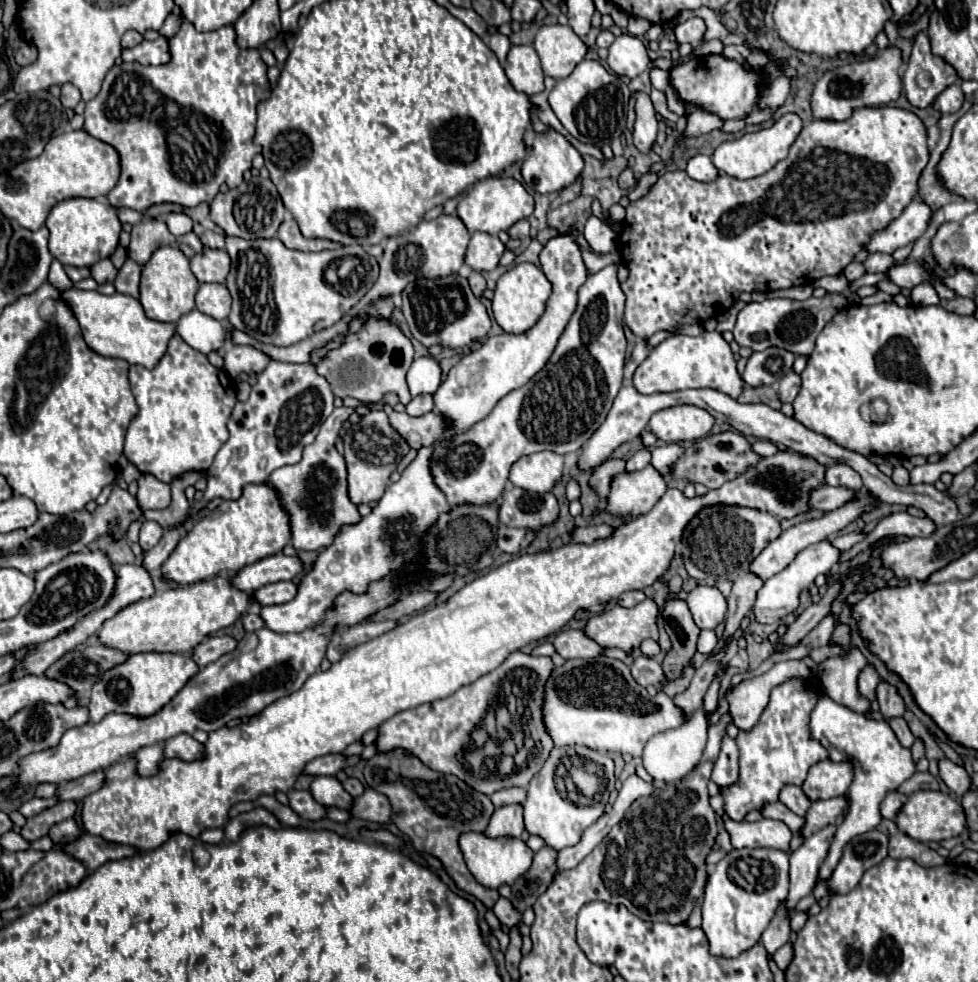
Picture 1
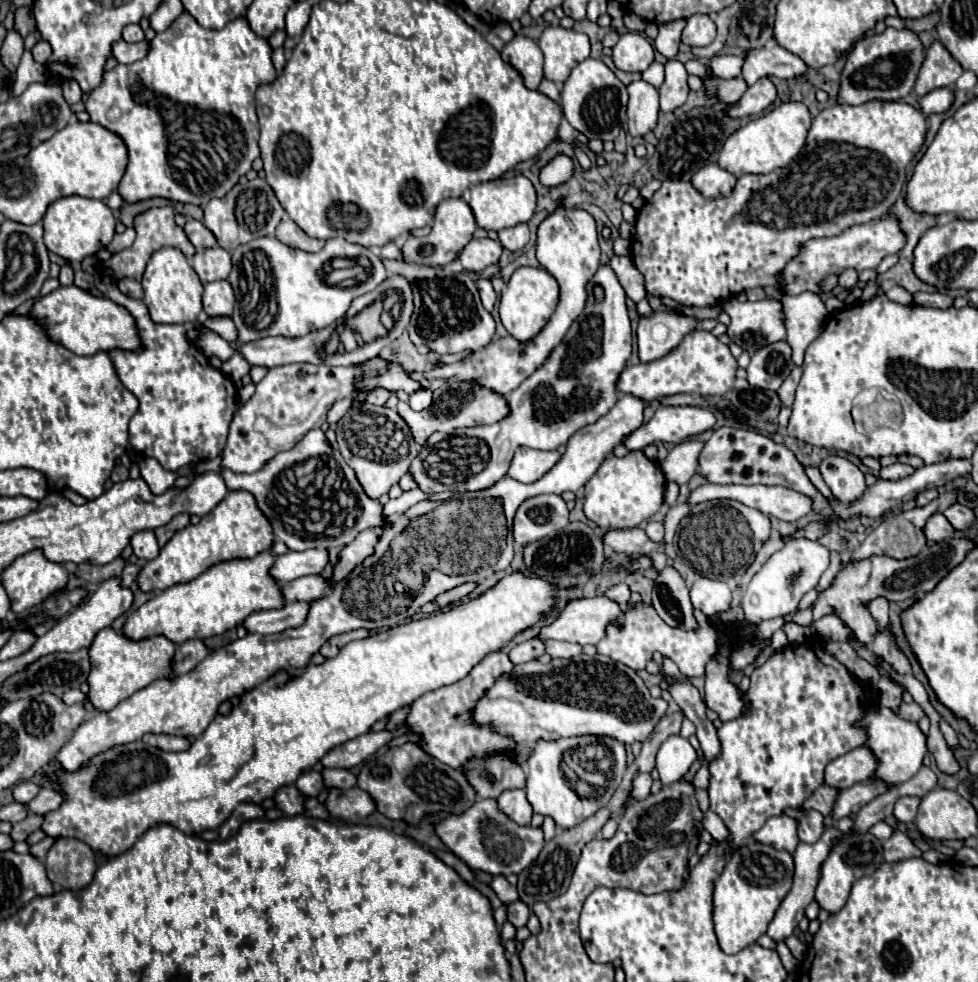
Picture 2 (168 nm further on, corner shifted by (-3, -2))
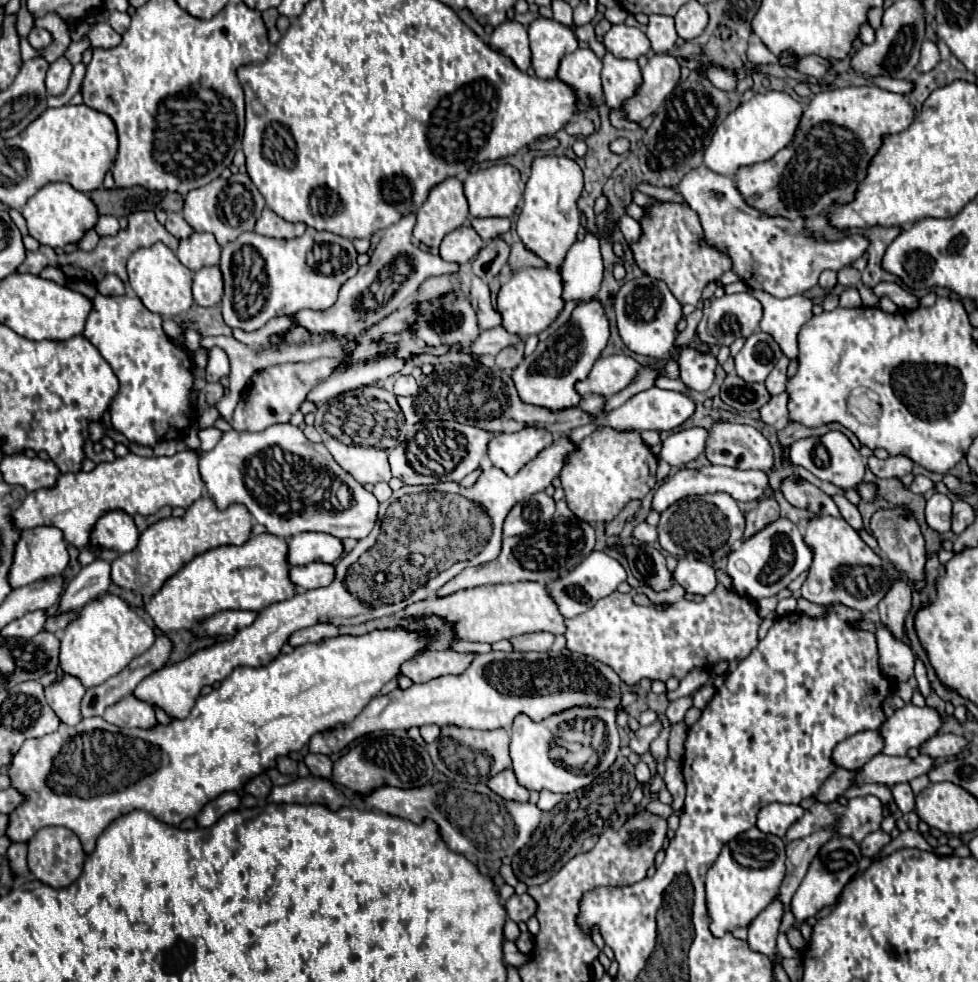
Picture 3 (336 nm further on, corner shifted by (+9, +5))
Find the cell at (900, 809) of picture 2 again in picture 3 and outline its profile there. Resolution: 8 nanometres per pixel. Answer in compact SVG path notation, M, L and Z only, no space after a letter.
M901 783L901 785L895 785L893 789L891 789L891 795L893 795L893 801L895 801L895 805L897 805L897 809L901 811L901 813L909 813L909 811L913 811L913 807L915 807L915 797L913 797L913 791L911 791L911 787L909 787L909 783Z

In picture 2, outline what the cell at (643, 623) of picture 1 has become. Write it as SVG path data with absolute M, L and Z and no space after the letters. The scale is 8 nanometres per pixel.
M595 596L595 598L573 598L567 600L565 608L557 612L555 620L539 630L535 638L539 640L565 640L573 644L597 644L605 636L605 626L609 622L615 622L621 616L621 606L605 596Z

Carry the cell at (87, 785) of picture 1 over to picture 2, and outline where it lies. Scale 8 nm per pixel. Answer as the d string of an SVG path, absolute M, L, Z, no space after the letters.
M43 786L41 792L27 804L27 808L29 808L31 814L41 814L41 816L43 816L43 814L59 808L61 800L63 800L63 798L61 798L61 794L59 794L55 788Z

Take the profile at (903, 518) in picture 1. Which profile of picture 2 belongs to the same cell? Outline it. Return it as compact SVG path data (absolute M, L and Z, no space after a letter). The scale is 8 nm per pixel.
M939 512L939 514L933 514L929 520L927 520L927 526L925 526L925 536L929 542L939 542L943 538L949 538L955 534L955 528L949 524L949 520Z

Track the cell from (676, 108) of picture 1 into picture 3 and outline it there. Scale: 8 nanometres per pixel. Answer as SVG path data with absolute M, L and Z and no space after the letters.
M653 55L643 67L643 85L639 93L625 101L625 115L639 123L649 117L671 95L679 83L679 63L671 55Z

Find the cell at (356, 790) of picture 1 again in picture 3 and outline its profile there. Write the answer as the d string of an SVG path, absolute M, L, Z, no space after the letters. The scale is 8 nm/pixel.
M309 753L305 757L305 765L309 767L311 775L315 775L315 777L323 777L323 779L331 779L333 777L333 761L327 755Z

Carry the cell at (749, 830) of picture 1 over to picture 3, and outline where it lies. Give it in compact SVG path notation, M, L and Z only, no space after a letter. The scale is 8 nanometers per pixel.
M769 803L759 809L757 813L757 829L763 833L771 833L783 837L787 827L793 825L801 817L803 809L799 805L781 805Z

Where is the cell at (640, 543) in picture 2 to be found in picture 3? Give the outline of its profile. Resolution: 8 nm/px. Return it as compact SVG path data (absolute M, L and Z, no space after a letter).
M641 521L633 529L633 539L637 539L639 543L655 543L657 541L657 529L653 525L649 525L647 521Z

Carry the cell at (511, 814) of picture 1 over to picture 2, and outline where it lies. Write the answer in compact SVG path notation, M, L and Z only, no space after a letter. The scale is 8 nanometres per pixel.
M505 790L499 798L499 808L517 824L531 824L531 816L533 816L533 806L529 804L529 800L525 798L525 790Z

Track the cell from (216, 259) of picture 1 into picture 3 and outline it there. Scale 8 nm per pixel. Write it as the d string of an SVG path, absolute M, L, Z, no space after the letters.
M193 233L185 241L179 241L179 249L177 249L179 261L191 271L219 265L219 253L221 247L217 245L211 233Z

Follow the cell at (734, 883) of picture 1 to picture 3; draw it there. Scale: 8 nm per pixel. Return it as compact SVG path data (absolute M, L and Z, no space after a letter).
M751 827L729 841L719 859L709 867L705 879L711 933L715 937L723 937L737 927L747 927L777 897L783 877L785 843L779 837L765 835L757 827Z

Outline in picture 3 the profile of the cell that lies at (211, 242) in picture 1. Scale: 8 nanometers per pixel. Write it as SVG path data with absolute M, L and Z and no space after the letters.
M167 213L165 227L177 239L185 239L185 237L189 237L193 233L193 227L183 219L181 213Z

